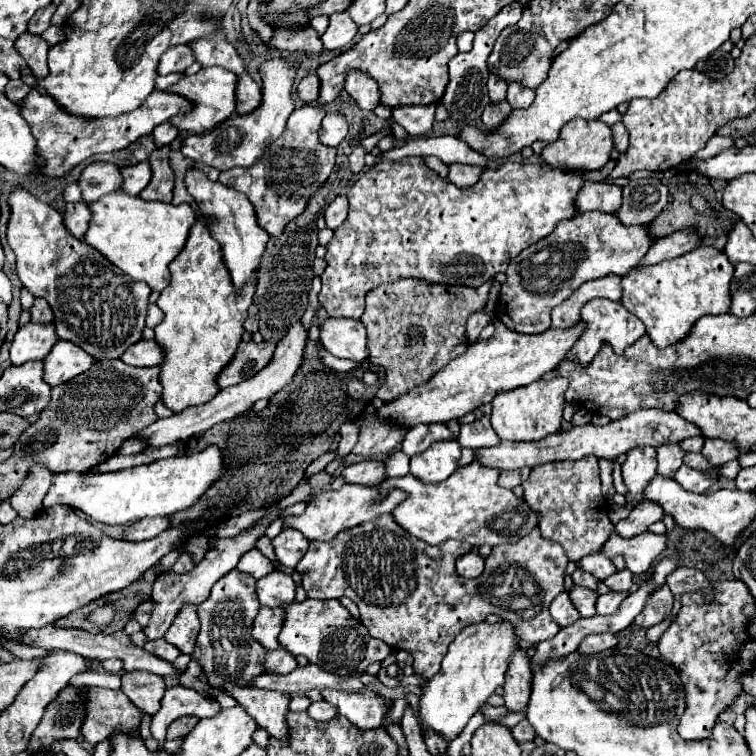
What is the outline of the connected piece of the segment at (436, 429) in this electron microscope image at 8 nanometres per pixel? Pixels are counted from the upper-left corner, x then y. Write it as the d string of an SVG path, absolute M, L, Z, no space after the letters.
M429 423L429 425L415 425L405 435L405 441L401 443L401 451L407 457L423 453L433 441L439 439L453 439L451 431L443 423Z

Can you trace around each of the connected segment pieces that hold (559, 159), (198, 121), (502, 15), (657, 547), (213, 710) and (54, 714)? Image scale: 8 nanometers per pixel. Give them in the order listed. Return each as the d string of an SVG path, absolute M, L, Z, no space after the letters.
M575 119L569 121L563 129L557 141L549 143L543 153L541 159L555 167L555 169L567 169L567 171L577 171L577 169L587 169L587 171L597 171L601 167L605 167L605 163L609 161L613 149L613 135L609 125L605 125L603 121L595 119L595 121L585 121L585 119Z
M207 67L201 69L195 75L187 75L183 77L179 83L175 83L173 87L169 87L169 91L175 91L187 99L191 99L195 103L193 111L187 115L179 115L173 119L173 123L181 129L181 131L189 131L189 133L205 133L211 127L215 127L217 123L229 119L235 113L235 93L237 93L237 75L221 69L221 67Z
M511 3L507 7L503 7L483 29L479 29L475 33L475 43L473 43L473 49L469 53L457 53L451 61L449 61L449 87L445 89L445 95L441 97L441 103L443 107L449 111L451 119L455 121L467 121L467 123L475 123L485 105L489 105L489 95L487 95L487 77L489 77L489 69L487 69L487 57L499 37L499 33L509 27L509 25L515 25L519 19L521 19L521 9L523 5L521 3Z
M649 531L635 535L633 539L621 539L615 535L609 535L605 541L605 547L601 547L601 555L605 557L615 557L621 555L625 557L627 569L635 575L647 573L651 569L651 563L663 553L665 549L665 535L653 535Z
M183 685L169 687L161 699L159 713L153 715L151 735L161 745L165 741L165 731L173 719L181 715L195 715L199 719L205 719L217 715L217 711L221 711L221 705L213 697L201 695L199 691L193 691Z
M65 687L55 701L49 703L39 727L29 739L29 749L45 751L53 741L77 739L85 709L81 707L83 697L77 687Z

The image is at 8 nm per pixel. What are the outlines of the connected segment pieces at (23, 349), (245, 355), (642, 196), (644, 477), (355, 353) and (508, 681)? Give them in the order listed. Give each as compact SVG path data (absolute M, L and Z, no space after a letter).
M25 323L15 333L11 345L11 363L21 365L25 361L45 359L47 353L57 343L57 333L53 323Z
M243 341L233 357L233 361L221 371L217 383L221 389L237 385L253 375L257 375L265 365L269 365L271 357L275 351L275 343L273 341Z
M637 179L623 187L623 205L617 217L625 225L649 225L667 205L669 189L657 179Z
M637 447L631 449L627 453L627 461L623 463L623 483L627 487L627 505L635 507L639 501L643 501L643 491L645 487L649 487L649 479L655 477L655 469L657 469L657 451L655 447Z
M327 319L321 323L323 347L341 359L367 361L367 337L363 323L355 319Z
M519 647L519 651L511 655L509 669L505 673L505 683L503 683L505 707L509 711L519 711L529 703L531 681L533 681L533 671L531 671L527 649Z

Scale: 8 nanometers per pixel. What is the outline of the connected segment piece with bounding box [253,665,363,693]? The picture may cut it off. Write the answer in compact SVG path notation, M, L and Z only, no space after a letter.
M307 665L307 667L297 667L293 673L289 675L257 675L257 679L253 679L255 687L261 689L271 689L271 691L285 691L285 693L307 693L311 689L343 689L343 691L357 691L363 687L363 683L355 677L351 679L339 679L337 675L319 669L317 665Z

